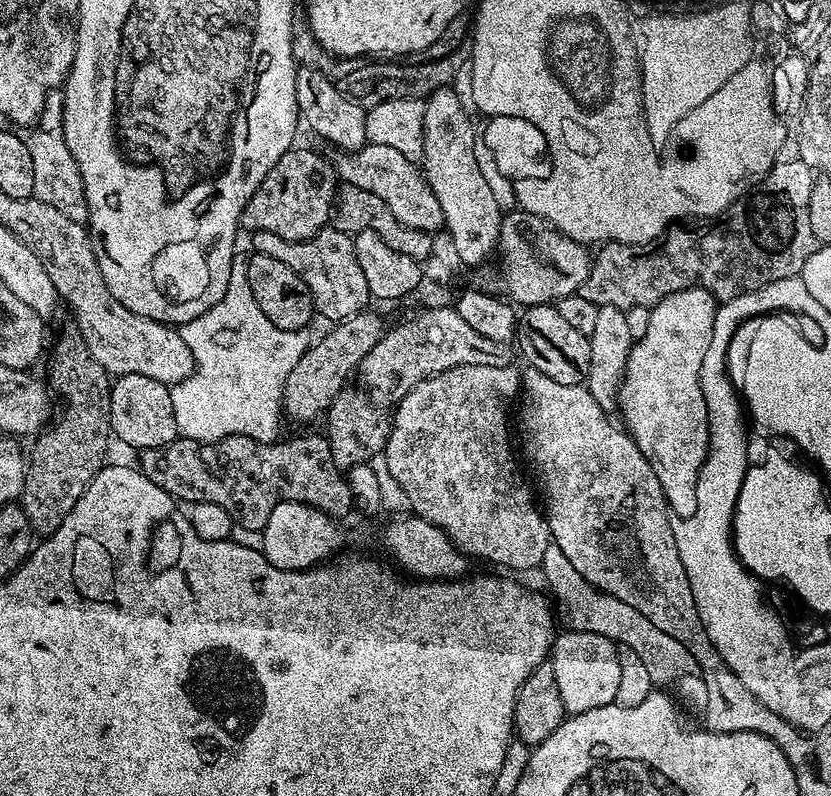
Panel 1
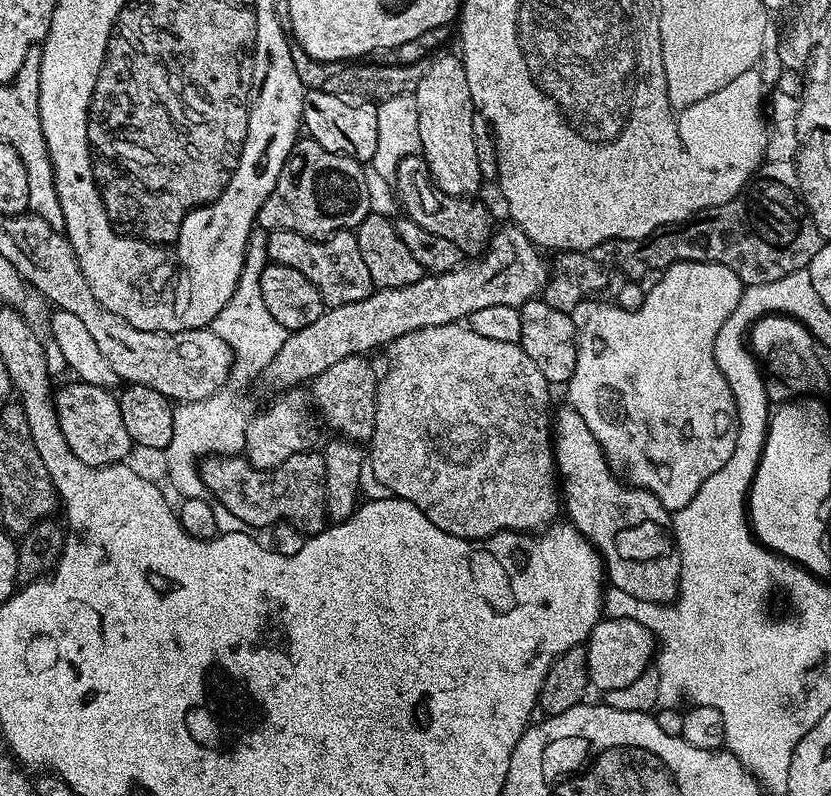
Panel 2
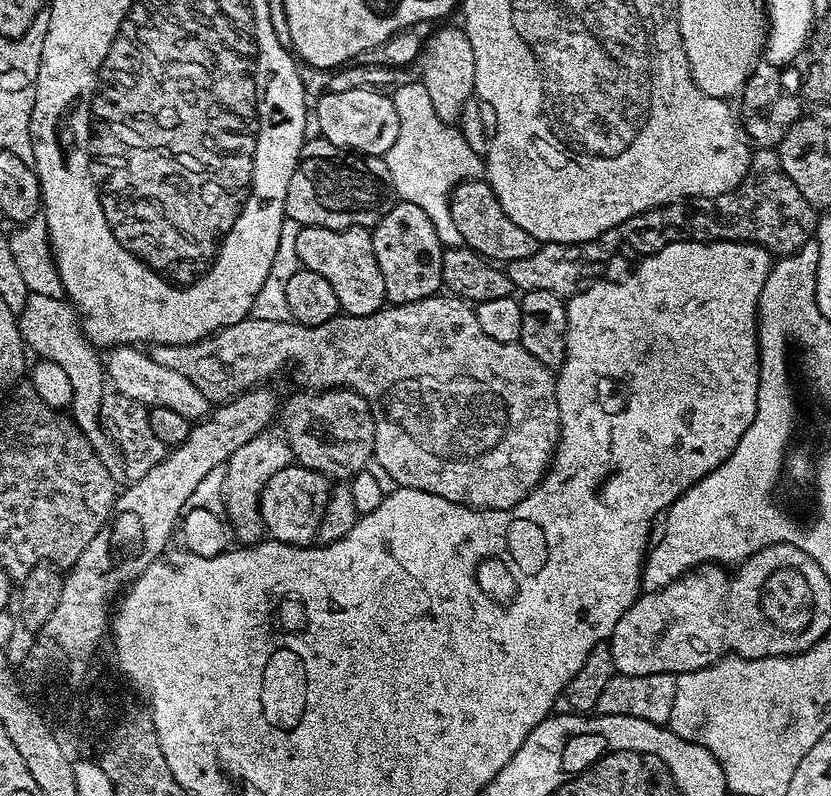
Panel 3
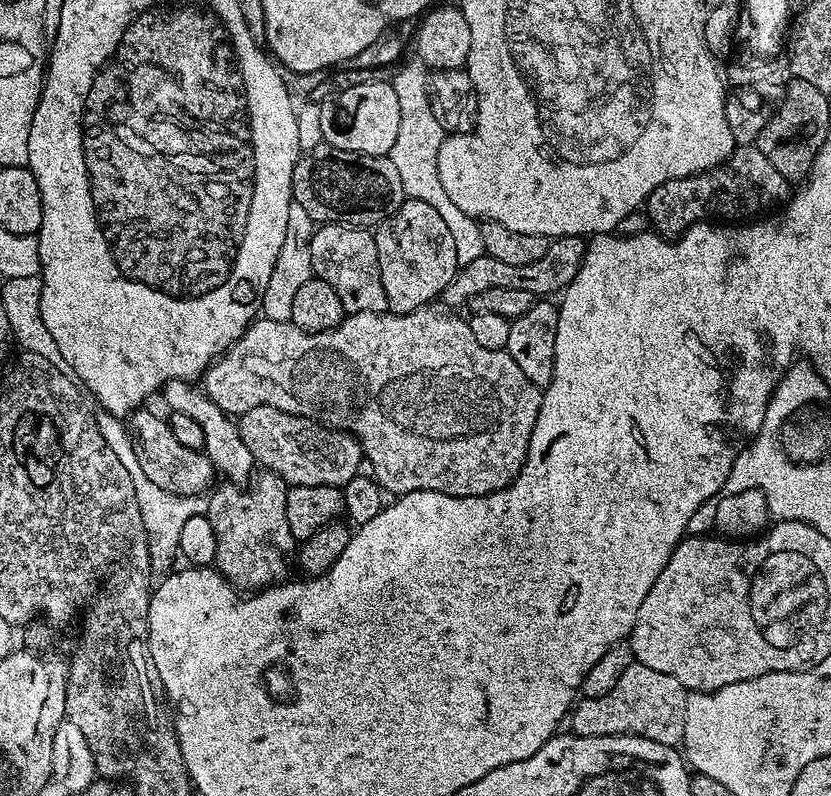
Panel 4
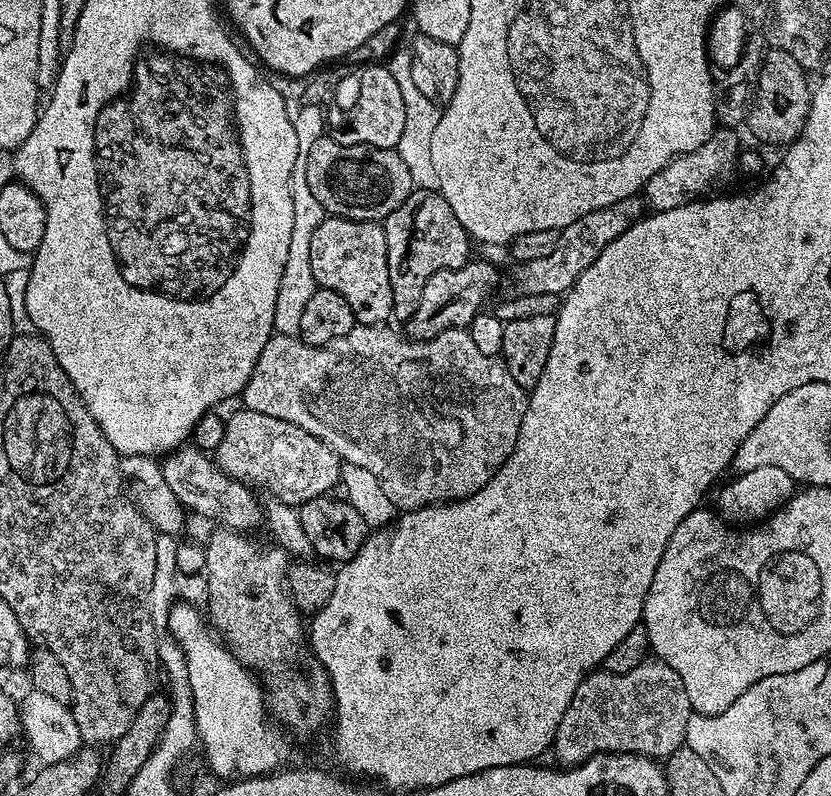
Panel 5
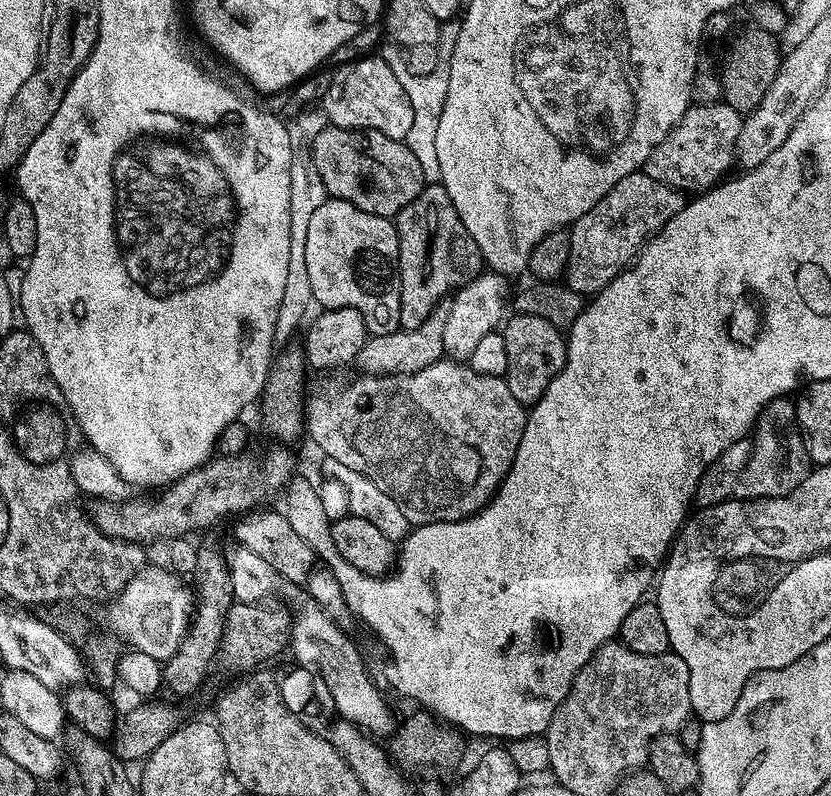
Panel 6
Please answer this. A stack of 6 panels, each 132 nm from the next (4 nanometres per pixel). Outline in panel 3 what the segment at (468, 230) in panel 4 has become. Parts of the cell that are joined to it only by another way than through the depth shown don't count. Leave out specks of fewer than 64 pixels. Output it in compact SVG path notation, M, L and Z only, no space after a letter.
M397 87L391 98L398 110L398 138L394 138L394 146L390 146L382 159L388 167L392 191L403 203L413 204L424 211L426 218L434 222L436 233L445 248L461 247L464 239L452 221L452 189L461 178L483 177L485 161L468 145L459 127L446 120L430 122L430 118L418 118L416 108L412 108L414 98L404 98L401 88Z

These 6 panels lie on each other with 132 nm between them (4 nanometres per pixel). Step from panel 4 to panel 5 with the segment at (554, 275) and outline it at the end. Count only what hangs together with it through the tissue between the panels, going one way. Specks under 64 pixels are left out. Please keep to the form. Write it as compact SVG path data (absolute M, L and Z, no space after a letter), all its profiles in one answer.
M469 259L468 263L457 268L438 270L438 274L430 277L430 282L422 290L422 298L418 298L418 310L406 322L406 332L411 339L429 340L445 332L447 328L467 329L468 323L476 313L485 307L488 295L496 284L500 272L488 260Z

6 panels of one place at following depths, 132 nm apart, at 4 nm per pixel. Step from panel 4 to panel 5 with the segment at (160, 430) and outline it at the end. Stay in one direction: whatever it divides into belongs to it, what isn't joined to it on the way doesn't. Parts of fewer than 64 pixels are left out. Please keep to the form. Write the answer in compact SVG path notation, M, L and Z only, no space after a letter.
M181 446L174 452L167 453L163 457L164 465L161 466L160 472L162 482L170 490L174 490L174 494L178 497L181 504L189 513L197 512L200 516L205 516L208 520L213 520L213 525L222 528L233 528L235 532L243 532L245 534L255 533L255 528L261 527L264 520L264 510L261 501L256 501L252 494L253 489L245 484L242 480L232 480L224 471L218 467L215 459L207 452L201 452L195 446Z

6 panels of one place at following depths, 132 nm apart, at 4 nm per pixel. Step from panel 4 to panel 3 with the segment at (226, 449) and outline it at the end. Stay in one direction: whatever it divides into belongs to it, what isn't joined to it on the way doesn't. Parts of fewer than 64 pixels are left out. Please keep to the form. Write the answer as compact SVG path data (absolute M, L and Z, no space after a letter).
M120 346L103 357L107 383L115 391L145 406L175 410L190 422L199 422L209 415L210 397L205 392L198 390L198 386L194 386L184 374L178 374L178 370L170 370L170 366L154 362L152 355L138 349L136 346Z

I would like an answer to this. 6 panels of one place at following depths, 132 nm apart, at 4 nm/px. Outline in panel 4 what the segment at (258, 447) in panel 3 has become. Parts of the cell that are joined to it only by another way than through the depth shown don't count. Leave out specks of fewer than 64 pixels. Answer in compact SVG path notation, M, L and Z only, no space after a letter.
M264 470L247 486L231 482L221 485L211 489L206 513L210 526L214 526L214 538L218 538L216 571L240 590L263 590L285 583L298 541L290 534L290 522L286 522L284 479L277 472Z

